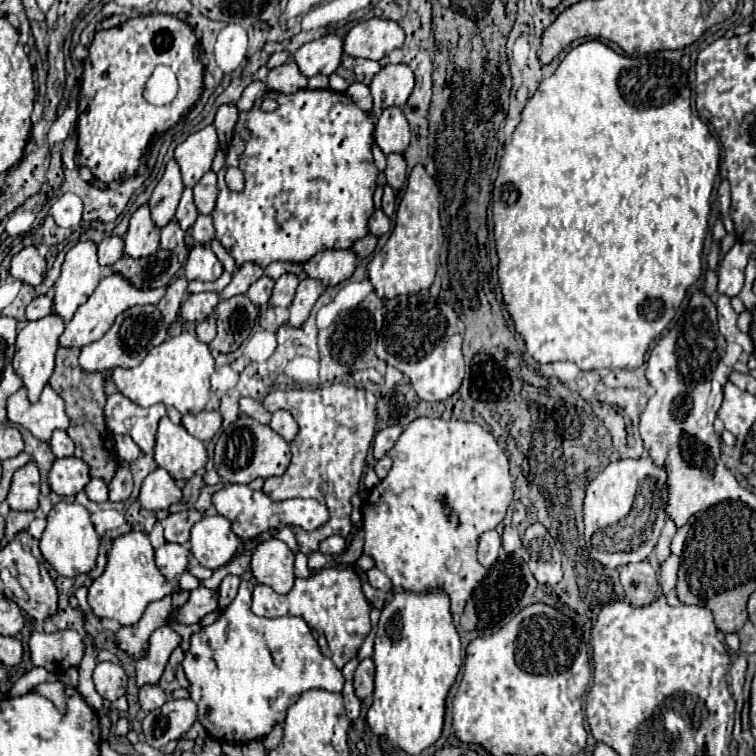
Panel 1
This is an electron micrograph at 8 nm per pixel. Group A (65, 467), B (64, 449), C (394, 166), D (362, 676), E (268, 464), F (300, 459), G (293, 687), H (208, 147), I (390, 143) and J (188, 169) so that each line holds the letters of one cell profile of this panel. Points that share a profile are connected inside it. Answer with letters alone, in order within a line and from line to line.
A
B
C
D
E
F
G
H J
I

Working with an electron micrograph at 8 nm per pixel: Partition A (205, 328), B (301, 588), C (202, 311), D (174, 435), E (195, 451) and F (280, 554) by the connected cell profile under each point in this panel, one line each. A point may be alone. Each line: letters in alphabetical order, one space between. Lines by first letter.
A
B
C
D E
F

